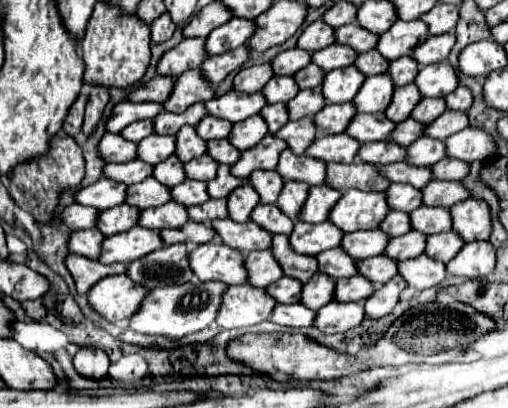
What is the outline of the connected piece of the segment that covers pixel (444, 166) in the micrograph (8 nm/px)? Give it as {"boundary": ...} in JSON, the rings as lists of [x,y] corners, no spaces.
{"boundary":[[[445,158],[433,166],[437,180],[463,180],[469,174],[469,162]]]}

